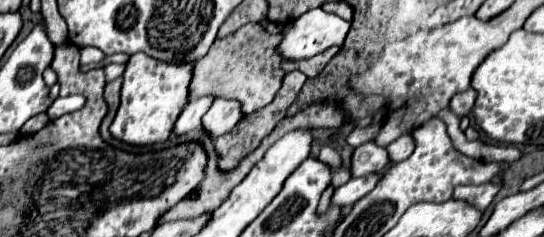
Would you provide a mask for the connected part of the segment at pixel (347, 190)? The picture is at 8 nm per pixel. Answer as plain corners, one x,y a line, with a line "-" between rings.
368,174
368,176
362,176
362,178
350,178
346,184
338,186
334,190
334,196
332,196
330,204
332,206
340,206
340,208
352,206
362,196
366,196
376,186
378,180
380,180
378,174

